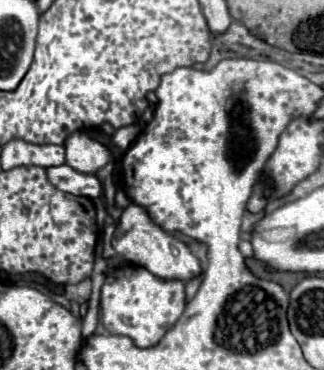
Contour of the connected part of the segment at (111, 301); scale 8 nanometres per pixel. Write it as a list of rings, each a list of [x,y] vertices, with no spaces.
[[[124,264],[108,272],[102,286],[102,324],[110,334],[130,336],[140,348],[158,344],[162,336],[176,324],[186,306],[186,284],[182,280],[162,280],[150,270]]]

